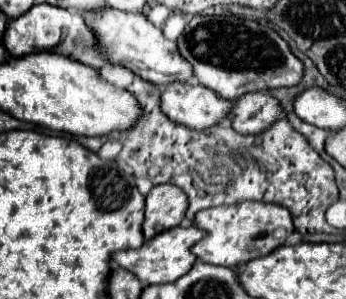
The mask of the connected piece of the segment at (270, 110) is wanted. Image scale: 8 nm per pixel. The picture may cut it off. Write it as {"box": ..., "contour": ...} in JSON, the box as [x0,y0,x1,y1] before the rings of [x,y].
{"box":[232,92,286,134],"contour":[[[254,92],[238,98],[232,108],[232,128],[240,134],[266,132],[274,120],[284,118],[286,112],[282,104],[266,92]]]}

